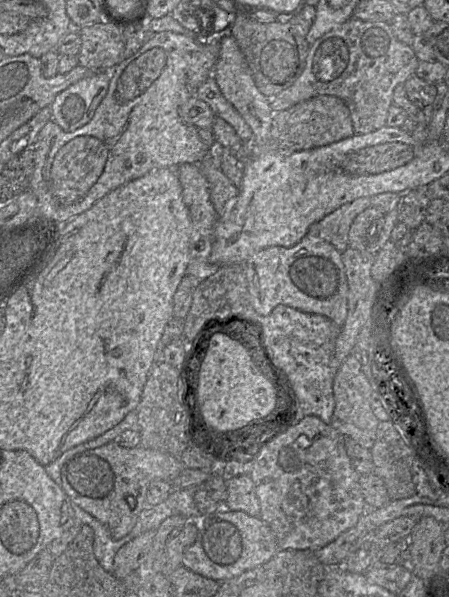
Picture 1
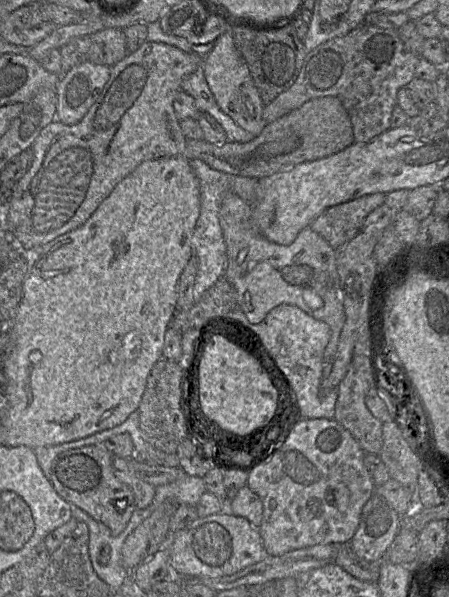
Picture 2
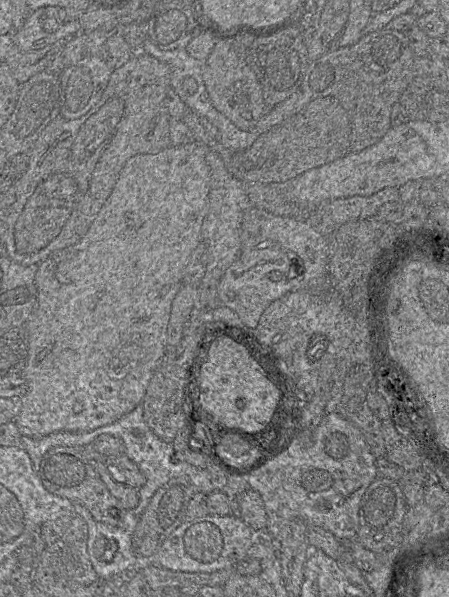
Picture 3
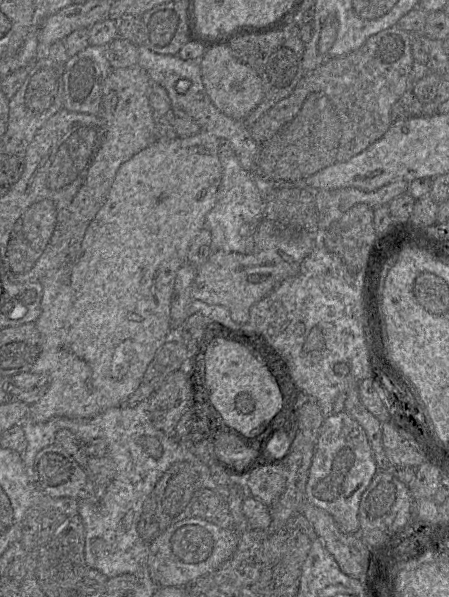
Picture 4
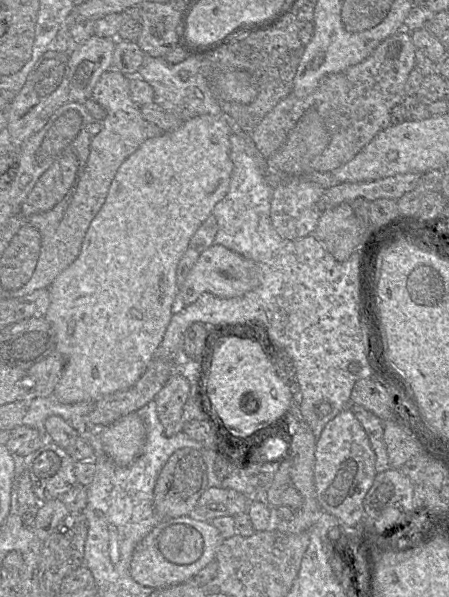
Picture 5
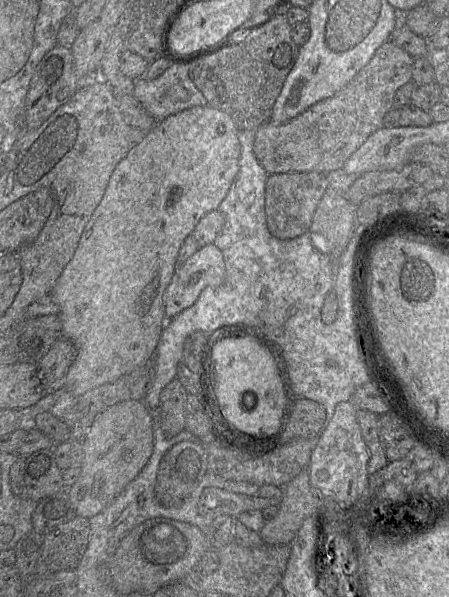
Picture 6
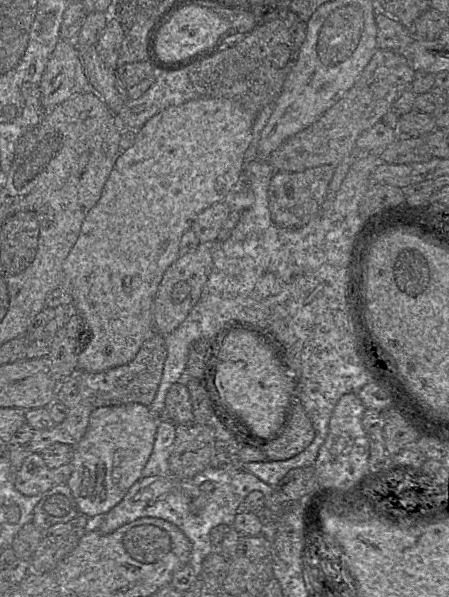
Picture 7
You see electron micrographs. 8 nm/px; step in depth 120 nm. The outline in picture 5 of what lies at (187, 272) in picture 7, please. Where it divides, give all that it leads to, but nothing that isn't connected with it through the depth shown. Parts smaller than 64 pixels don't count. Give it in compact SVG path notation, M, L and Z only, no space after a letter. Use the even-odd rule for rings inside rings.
M213 244L199 254L199 258L178 289L179 306L194 303L203 293L220 298L242 296L260 284L260 267L253 261L218 244Z

